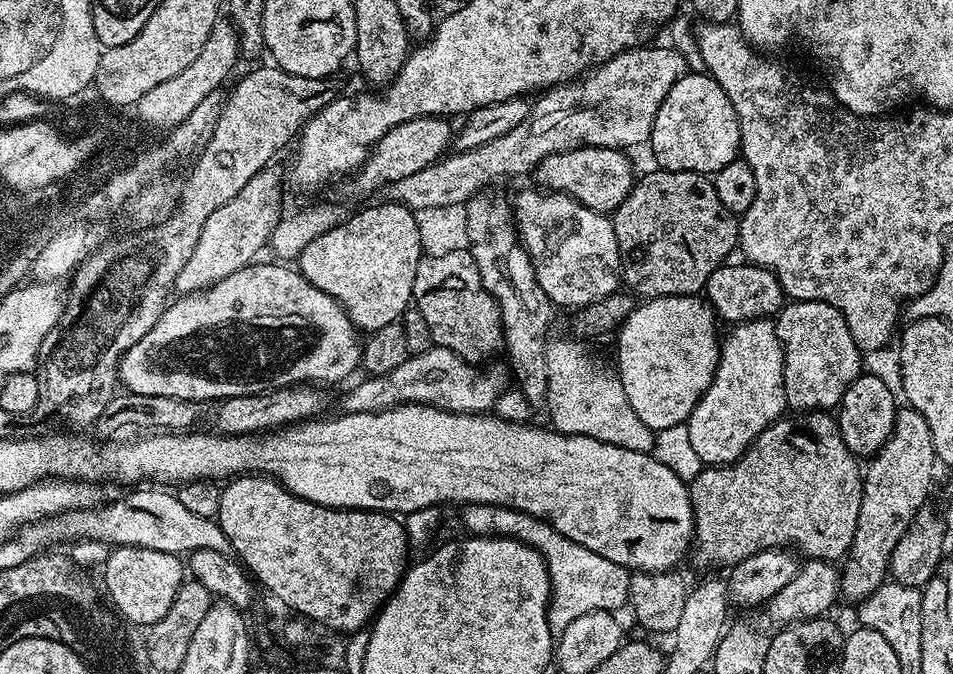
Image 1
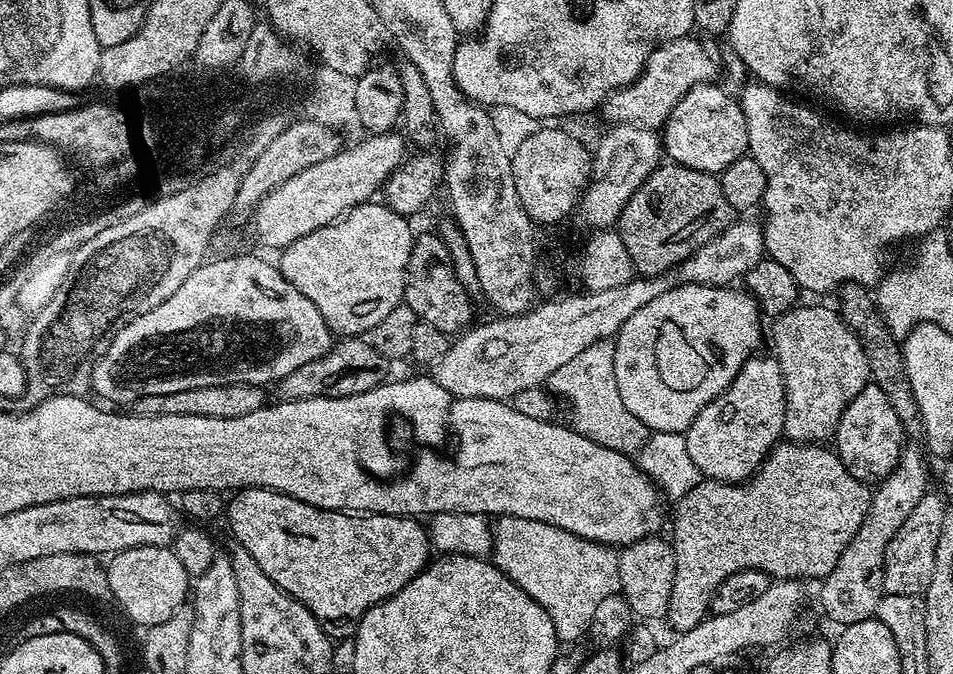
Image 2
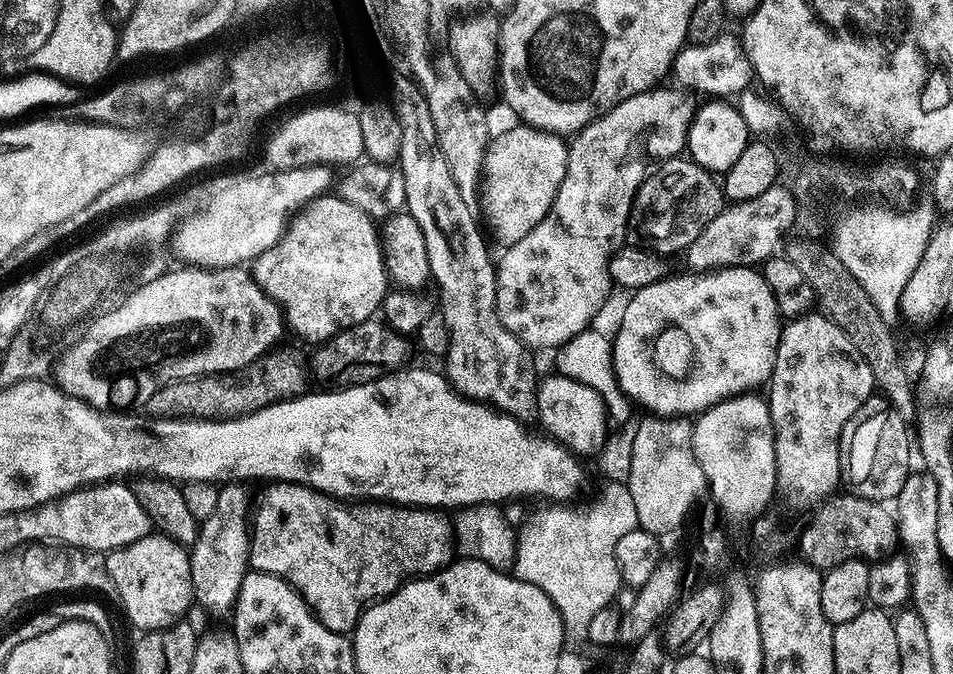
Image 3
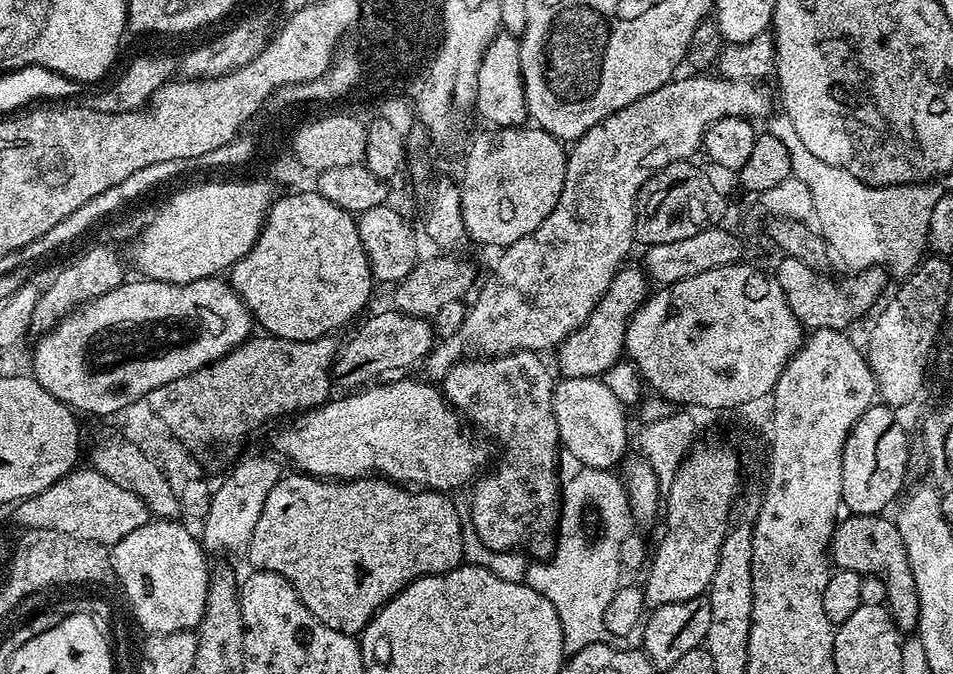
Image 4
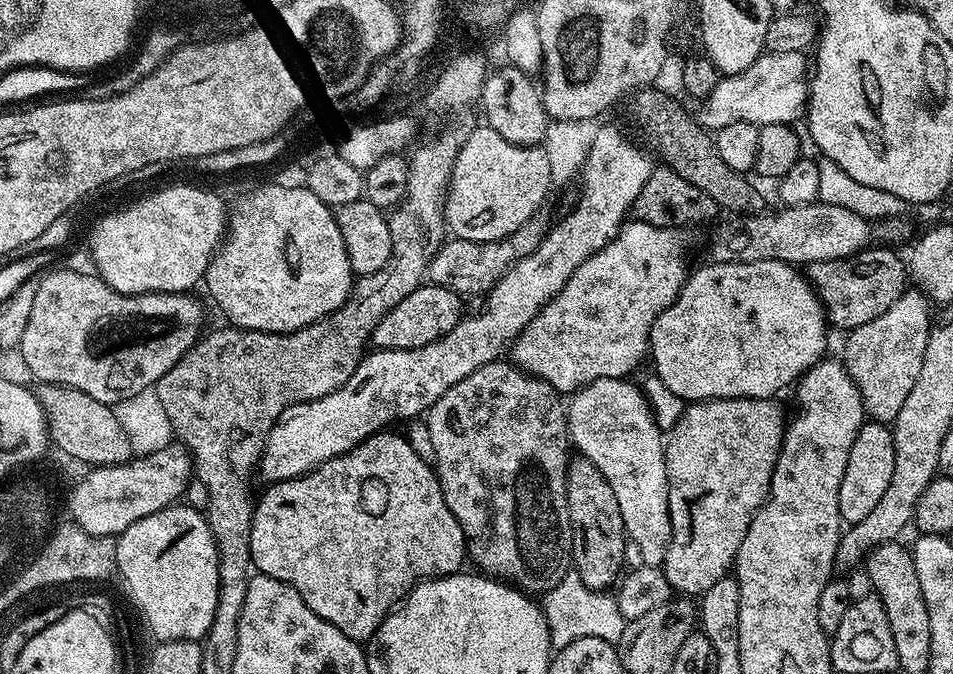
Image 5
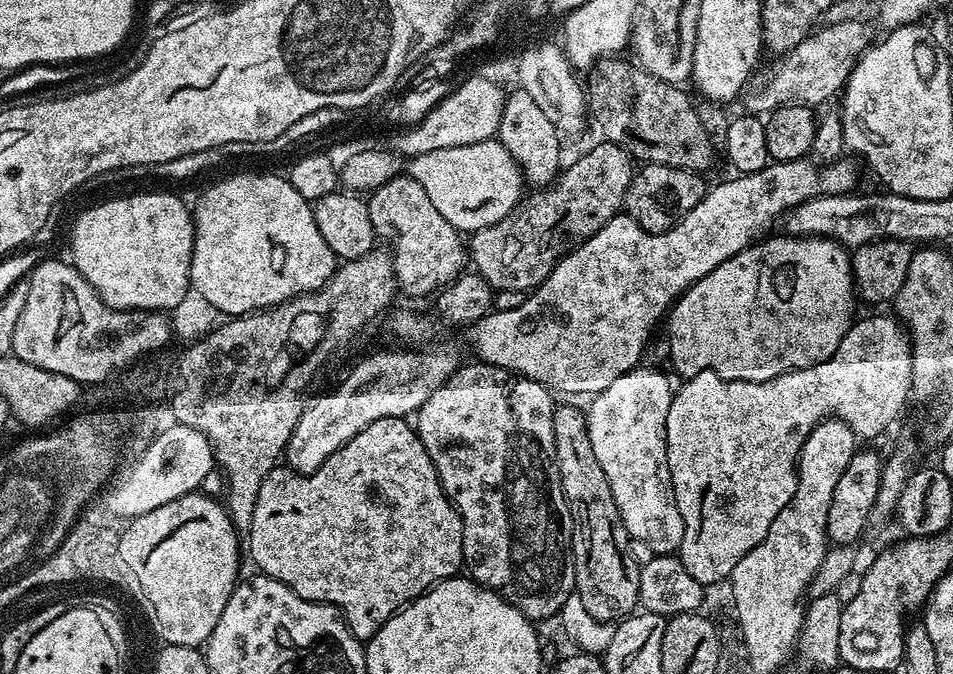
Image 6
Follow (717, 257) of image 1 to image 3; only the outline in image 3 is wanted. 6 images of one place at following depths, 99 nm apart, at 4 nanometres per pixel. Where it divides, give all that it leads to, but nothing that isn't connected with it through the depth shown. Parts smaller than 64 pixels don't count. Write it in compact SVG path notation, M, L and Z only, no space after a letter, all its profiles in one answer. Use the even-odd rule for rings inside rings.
M673 158L665 160L642 182L640 189L636 191L636 197L632 203L631 227L641 236L643 247L653 251L661 258L668 258L671 252L683 253L706 230L714 218L726 206L724 190L721 181L713 173L708 172L702 166L698 166L691 158Z

